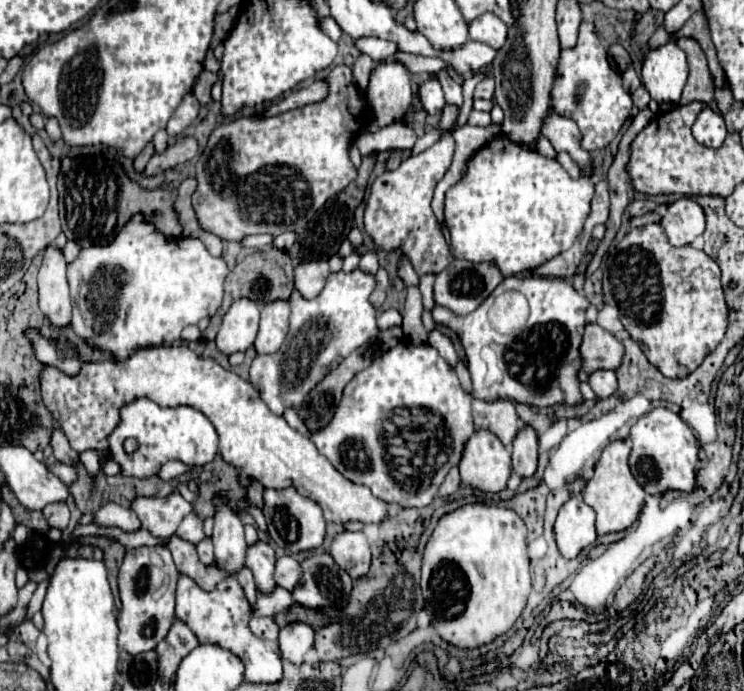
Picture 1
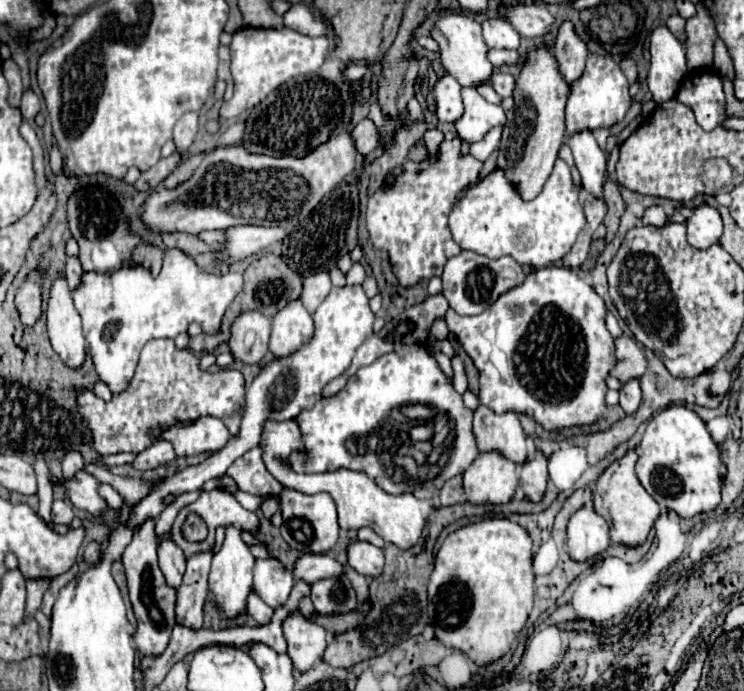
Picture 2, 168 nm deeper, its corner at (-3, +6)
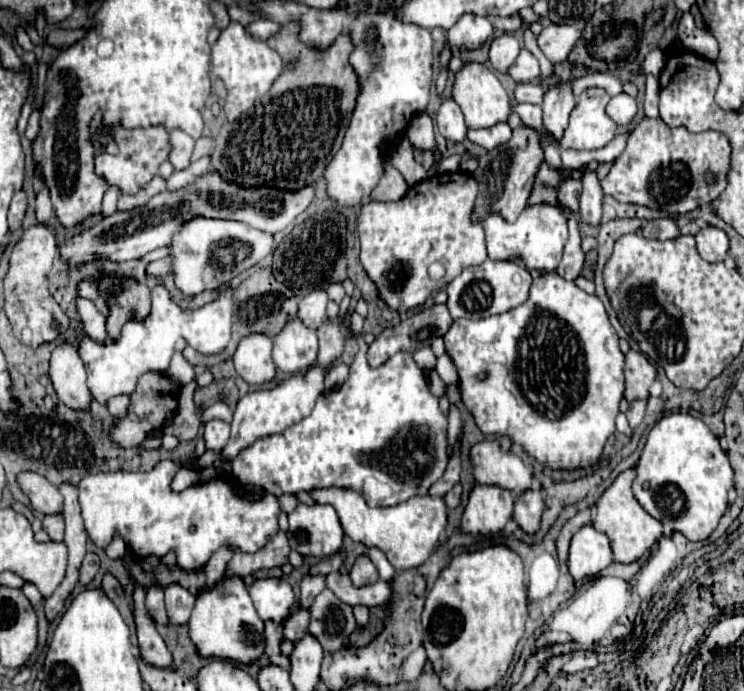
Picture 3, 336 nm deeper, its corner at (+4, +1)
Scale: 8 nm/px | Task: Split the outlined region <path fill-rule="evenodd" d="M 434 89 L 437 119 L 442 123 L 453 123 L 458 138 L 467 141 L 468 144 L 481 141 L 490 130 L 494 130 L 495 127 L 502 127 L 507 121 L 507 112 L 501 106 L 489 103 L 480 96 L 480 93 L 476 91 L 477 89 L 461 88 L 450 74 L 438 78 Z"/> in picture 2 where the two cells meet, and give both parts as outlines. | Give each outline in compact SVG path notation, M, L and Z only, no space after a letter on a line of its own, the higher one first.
M446 74L438 78L434 89L437 119L442 123L456 123L456 120L461 119L465 110L461 86L450 74Z
M461 88L465 110L461 119L453 123L458 138L468 144L481 141L490 130L502 127L507 121L507 112L501 106L489 103L476 90Z

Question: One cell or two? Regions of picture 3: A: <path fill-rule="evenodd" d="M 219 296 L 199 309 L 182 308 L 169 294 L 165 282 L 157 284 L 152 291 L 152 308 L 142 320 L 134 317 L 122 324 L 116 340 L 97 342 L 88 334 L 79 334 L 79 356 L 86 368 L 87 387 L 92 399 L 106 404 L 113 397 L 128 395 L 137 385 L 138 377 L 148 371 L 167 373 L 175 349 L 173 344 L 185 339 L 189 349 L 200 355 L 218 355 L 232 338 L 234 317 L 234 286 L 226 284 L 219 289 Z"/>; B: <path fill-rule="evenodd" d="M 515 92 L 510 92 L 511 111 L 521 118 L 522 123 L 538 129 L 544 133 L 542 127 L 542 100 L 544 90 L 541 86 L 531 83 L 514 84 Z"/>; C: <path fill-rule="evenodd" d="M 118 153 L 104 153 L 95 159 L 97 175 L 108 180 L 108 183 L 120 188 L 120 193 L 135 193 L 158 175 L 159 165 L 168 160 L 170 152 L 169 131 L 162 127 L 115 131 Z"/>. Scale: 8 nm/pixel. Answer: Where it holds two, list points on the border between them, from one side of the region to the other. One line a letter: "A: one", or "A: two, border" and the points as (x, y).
A: one
B: two, border (512, 101), (527, 102), (541, 105)
C: one

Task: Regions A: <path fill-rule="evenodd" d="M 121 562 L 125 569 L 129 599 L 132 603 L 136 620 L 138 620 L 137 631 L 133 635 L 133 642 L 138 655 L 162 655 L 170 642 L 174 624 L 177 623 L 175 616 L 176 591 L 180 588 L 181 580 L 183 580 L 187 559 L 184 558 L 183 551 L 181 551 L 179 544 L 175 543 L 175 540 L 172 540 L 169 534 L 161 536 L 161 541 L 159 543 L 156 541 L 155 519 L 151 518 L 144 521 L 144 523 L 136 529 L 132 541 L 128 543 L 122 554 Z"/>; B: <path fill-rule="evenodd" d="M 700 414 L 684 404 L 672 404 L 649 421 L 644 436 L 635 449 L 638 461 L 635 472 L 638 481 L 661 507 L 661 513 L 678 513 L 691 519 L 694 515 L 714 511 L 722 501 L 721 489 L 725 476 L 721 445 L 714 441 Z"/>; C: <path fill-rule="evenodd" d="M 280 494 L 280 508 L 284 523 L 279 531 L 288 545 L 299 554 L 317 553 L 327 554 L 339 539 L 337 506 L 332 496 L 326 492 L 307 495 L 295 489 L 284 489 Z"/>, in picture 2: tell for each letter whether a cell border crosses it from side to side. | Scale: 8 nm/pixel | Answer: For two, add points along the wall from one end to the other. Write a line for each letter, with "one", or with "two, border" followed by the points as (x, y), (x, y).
A: two, border (158, 543), (156, 545), (156, 561), (165, 581), (175, 591)
B: one
C: one

